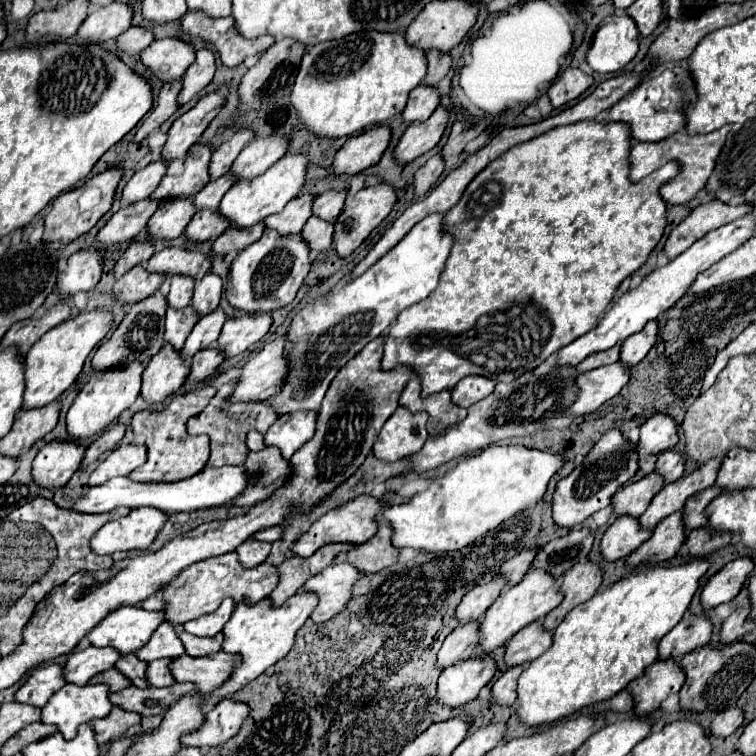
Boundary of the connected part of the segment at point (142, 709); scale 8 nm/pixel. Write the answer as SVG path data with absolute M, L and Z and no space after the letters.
M174 683L170 687L146 687L138 689L128 685L124 691L110 693L110 699L114 707L122 707L124 711L134 711L140 715L156 715L164 713L166 707L170 707L180 695L190 693L194 689L192 683Z

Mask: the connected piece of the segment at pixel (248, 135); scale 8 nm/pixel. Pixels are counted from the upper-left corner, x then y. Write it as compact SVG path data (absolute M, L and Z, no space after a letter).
M242 129L238 133L234 133L234 137L226 143L222 143L214 155L212 155L212 163L210 163L210 179L218 179L222 175L226 175L232 167L232 163L236 161L236 157L240 155L240 151L244 149L244 145L248 141L254 139L254 131L252 129Z

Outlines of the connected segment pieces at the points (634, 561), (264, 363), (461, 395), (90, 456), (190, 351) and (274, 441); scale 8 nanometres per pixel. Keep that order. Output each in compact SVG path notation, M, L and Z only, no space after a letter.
M676 511L662 519L662 523L654 529L652 537L642 543L626 561L628 567L636 567L638 563L660 563L672 559L682 543L686 541L686 527L682 521L682 511Z
M284 337L264 345L248 363L240 369L238 385L230 399L238 401L262 401L280 391L288 371L284 357Z
M468 375L454 387L452 403L458 405L458 407L468 409L470 405L488 397L494 391L494 387L496 387L496 383L492 379L478 377L478 375Z
M112 423L112 427L108 427L108 431L102 431L102 435L98 439L94 439L94 443L86 449L86 457L82 465L88 465L92 461L96 461L102 453L108 453L110 449L114 449L118 445L118 441L124 437L126 427L122 423Z
M218 307L216 311L212 311L212 313L208 313L208 315L204 315L196 325L194 325L194 329L192 329L192 333L188 335L188 339L186 339L186 345L184 345L184 349L182 349L182 355L184 355L184 359L192 359L200 349L204 349L204 347L210 347L212 343L216 343L216 339L218 339L218 335L220 335L220 331L222 331L222 325L226 323L226 313Z
M298 411L288 413L264 433L264 443L268 447L278 447L284 459L290 459L306 441L312 439L316 431L316 413L314 411Z

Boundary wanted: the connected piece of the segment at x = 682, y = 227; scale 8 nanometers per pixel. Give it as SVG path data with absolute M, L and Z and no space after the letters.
M712 201L708 205L698 205L676 229L672 229L672 233L664 245L668 259L678 257L692 243L702 239L708 231L718 229L726 223L732 223L752 211L754 211L754 205L750 205L750 203L738 203L738 205L728 203L726 205L720 201Z

